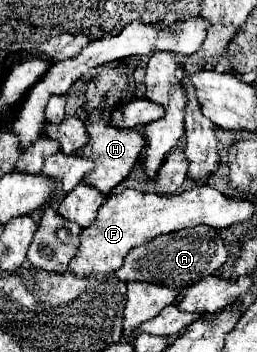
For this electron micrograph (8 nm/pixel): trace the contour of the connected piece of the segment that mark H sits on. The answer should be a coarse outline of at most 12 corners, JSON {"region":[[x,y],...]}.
{"region":[[105,65],[85,87],[95,163],[85,185],[109,195],[129,177],[145,139],[111,115],[127,91],[121,65]]}

